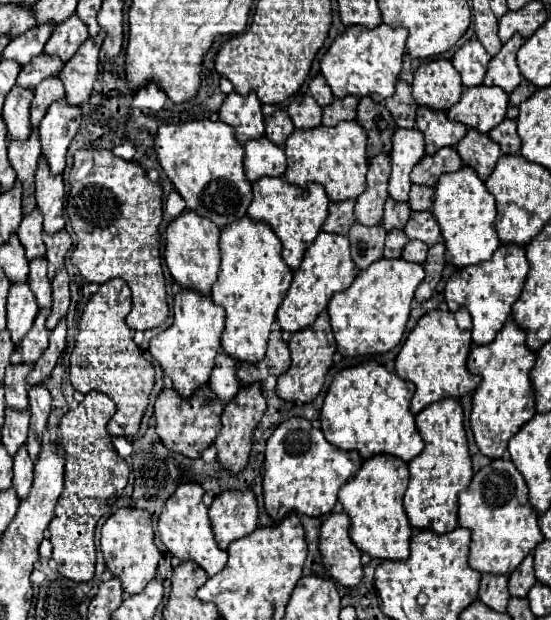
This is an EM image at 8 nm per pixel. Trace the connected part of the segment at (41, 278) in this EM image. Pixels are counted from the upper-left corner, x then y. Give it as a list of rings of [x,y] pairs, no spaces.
[[[34,258],[30,260],[30,274],[28,274],[28,284],[38,300],[40,308],[50,308],[52,304],[52,288],[50,280],[46,276],[46,258]]]

